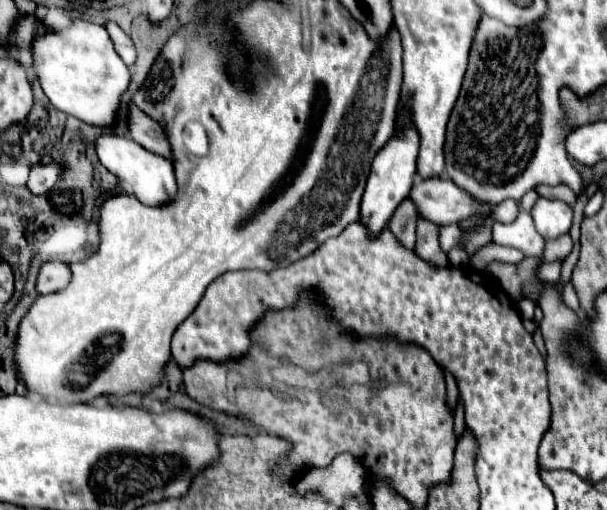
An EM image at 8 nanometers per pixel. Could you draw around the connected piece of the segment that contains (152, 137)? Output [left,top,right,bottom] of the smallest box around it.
[129,104,175,162]

